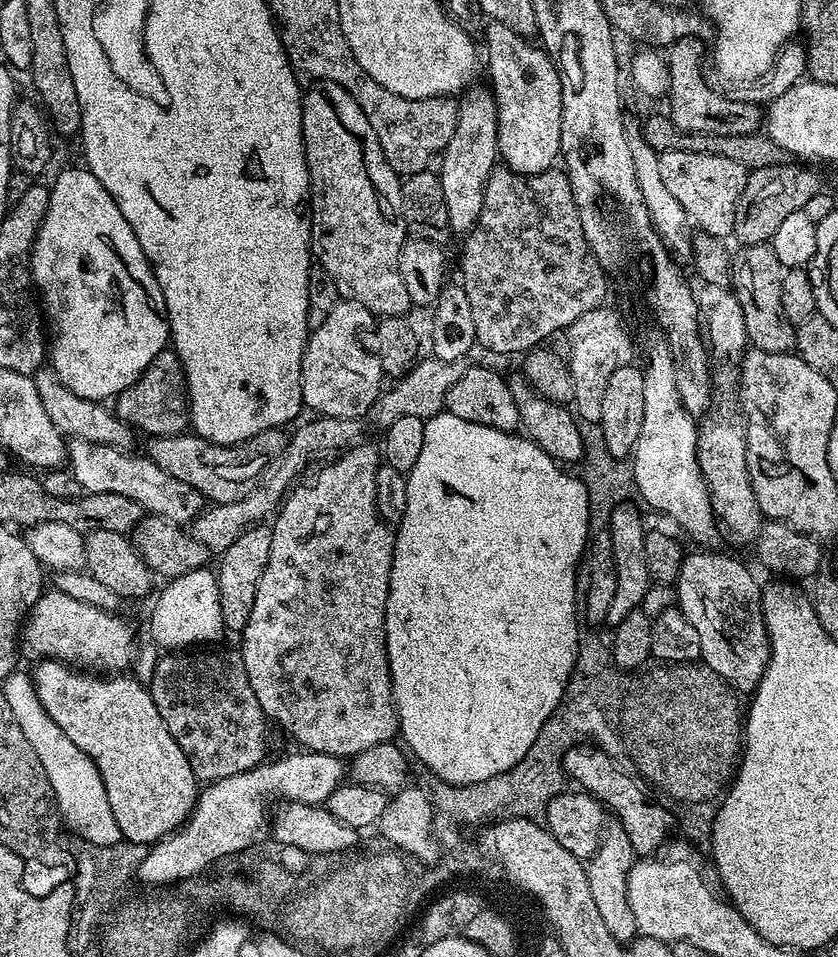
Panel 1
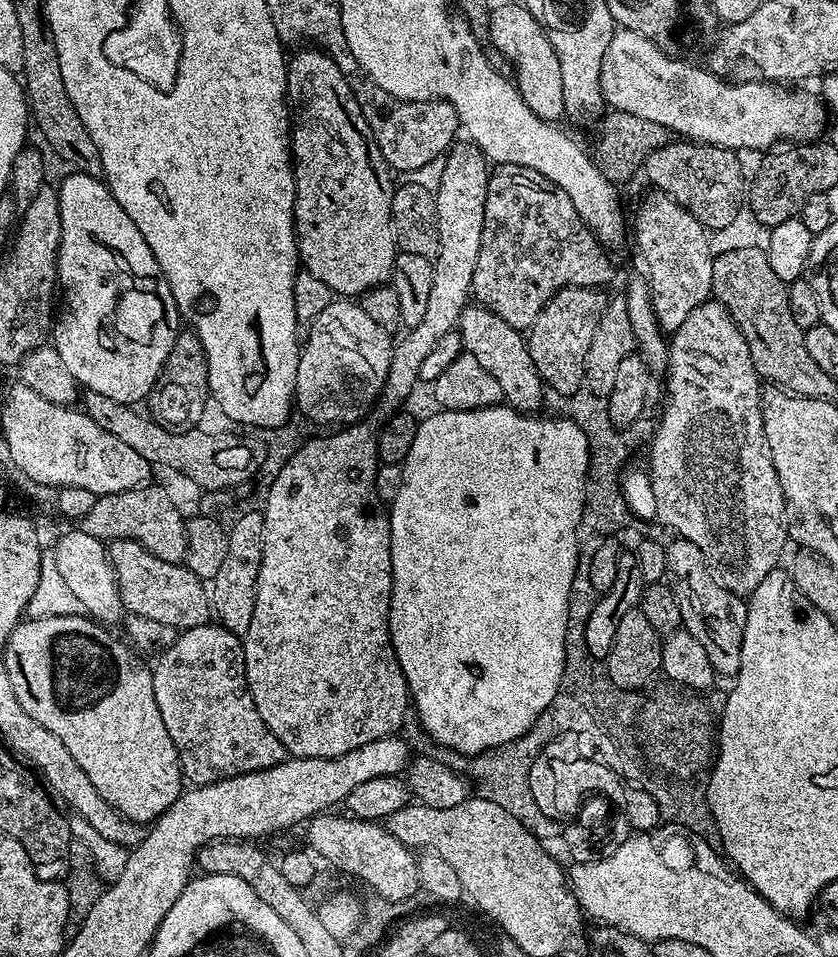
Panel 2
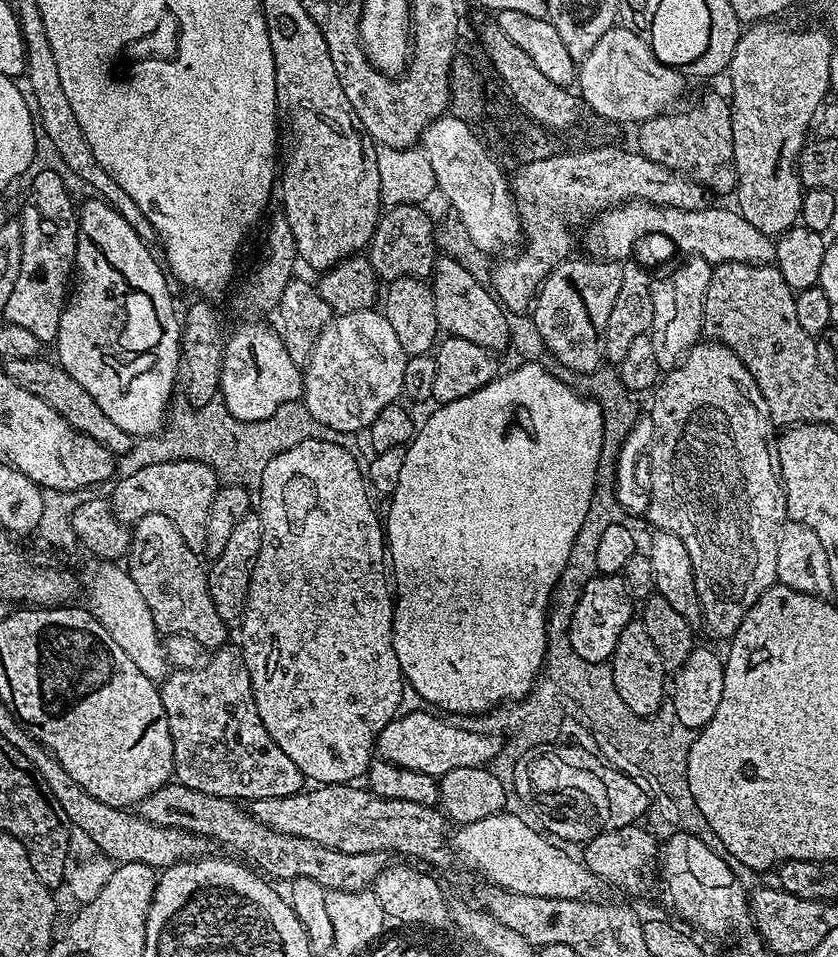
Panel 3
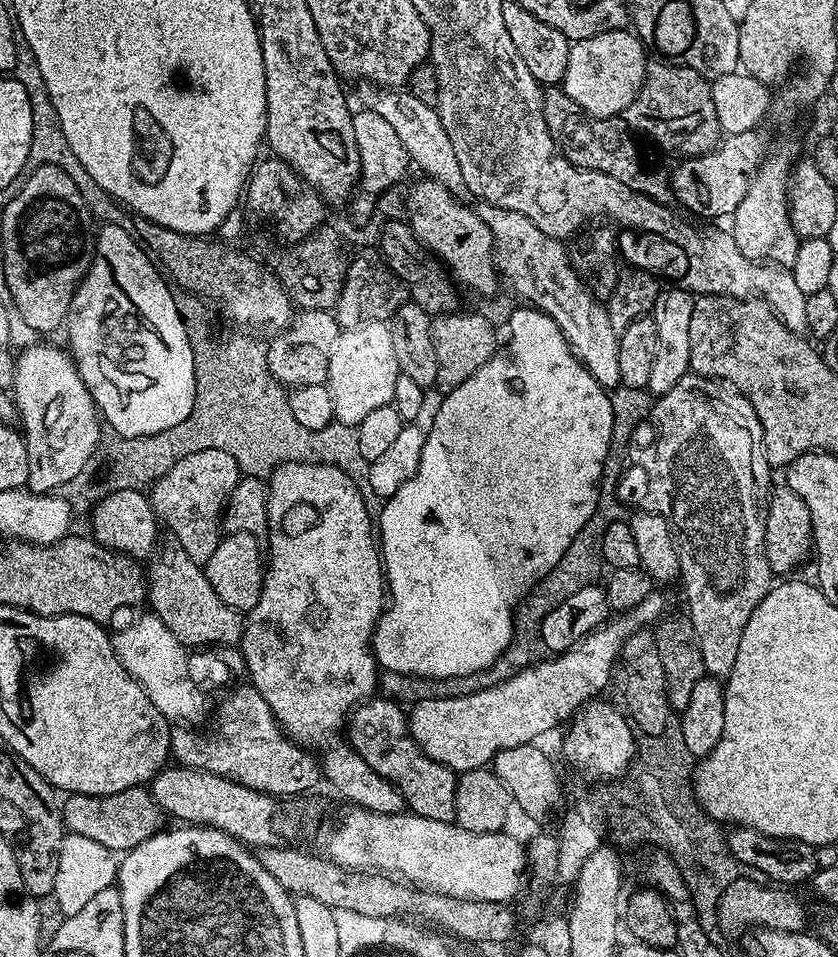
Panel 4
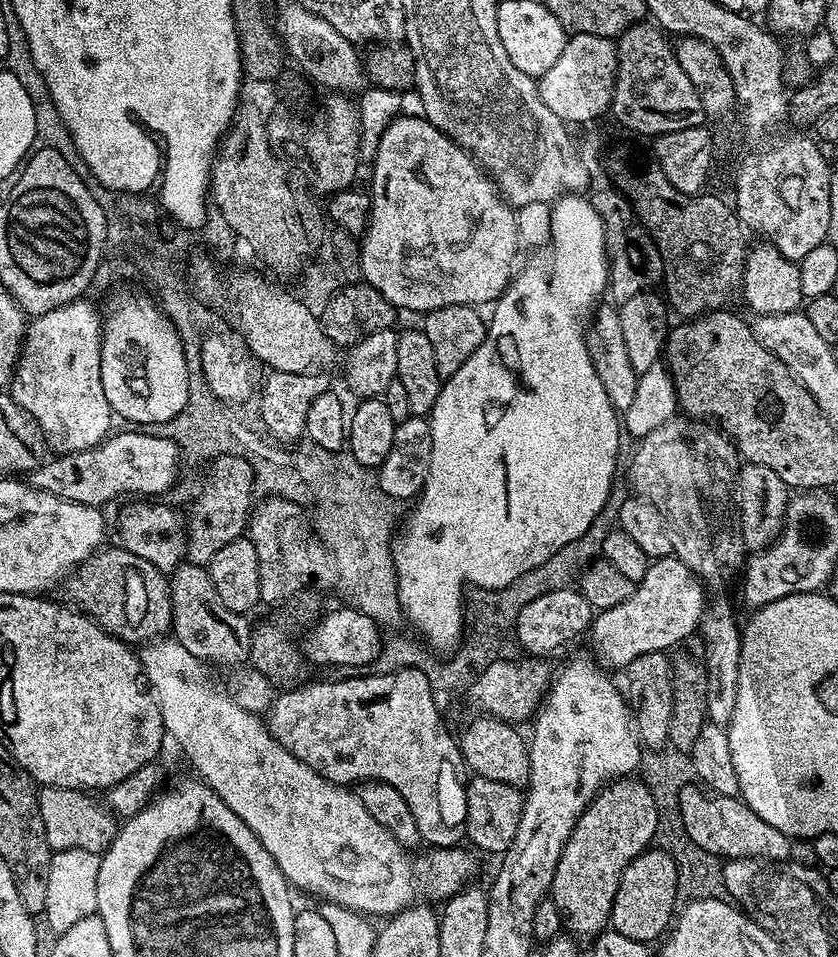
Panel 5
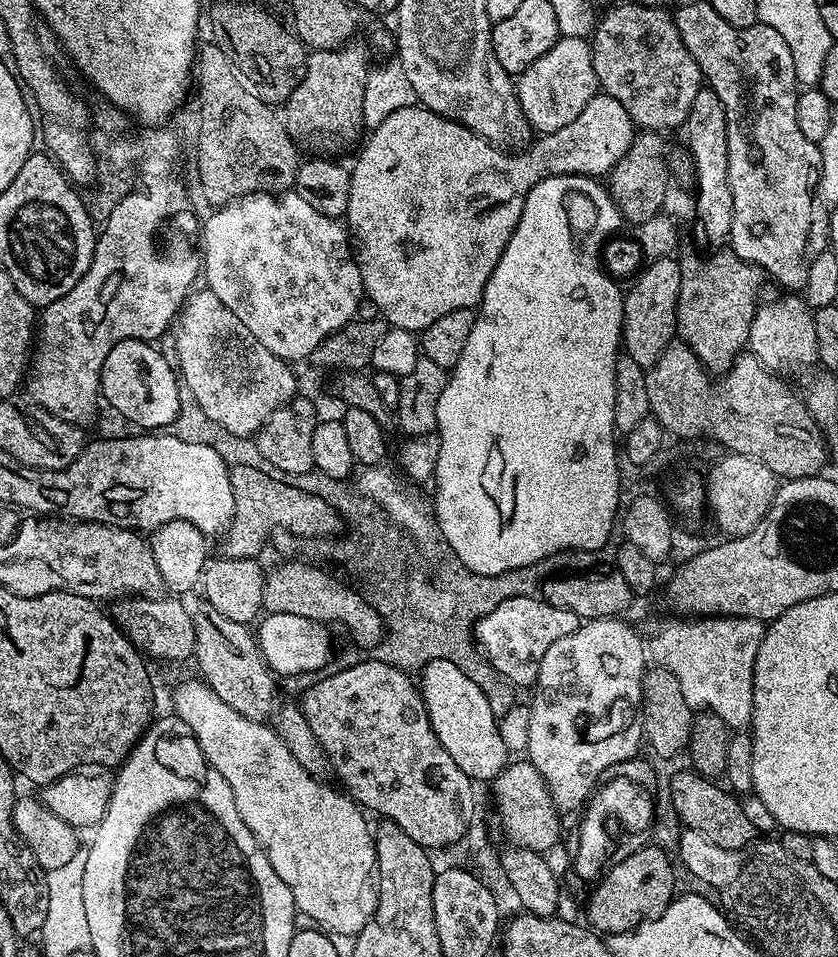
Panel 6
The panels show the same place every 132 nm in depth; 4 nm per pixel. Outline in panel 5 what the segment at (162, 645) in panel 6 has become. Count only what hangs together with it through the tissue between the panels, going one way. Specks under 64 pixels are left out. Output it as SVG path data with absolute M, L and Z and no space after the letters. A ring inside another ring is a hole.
M101 547L89 560L83 560L63 581L79 611L89 616L104 632L129 646L143 646L169 635L172 626L172 590L170 580L158 566L138 558L124 547Z

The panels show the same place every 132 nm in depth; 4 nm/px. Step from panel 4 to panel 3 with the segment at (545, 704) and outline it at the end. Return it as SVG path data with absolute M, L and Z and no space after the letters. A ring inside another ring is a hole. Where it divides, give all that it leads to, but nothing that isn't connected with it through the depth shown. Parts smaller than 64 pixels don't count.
M428 710L405 712L391 720L378 734L375 751L379 759L405 768L418 770L418 774L430 774L434 777L450 774L450 770L458 770L462 766L482 768L491 765L492 759L502 752L502 740L496 736L487 736L484 732L471 732L468 728L459 728L448 720L439 720L431 716Z

